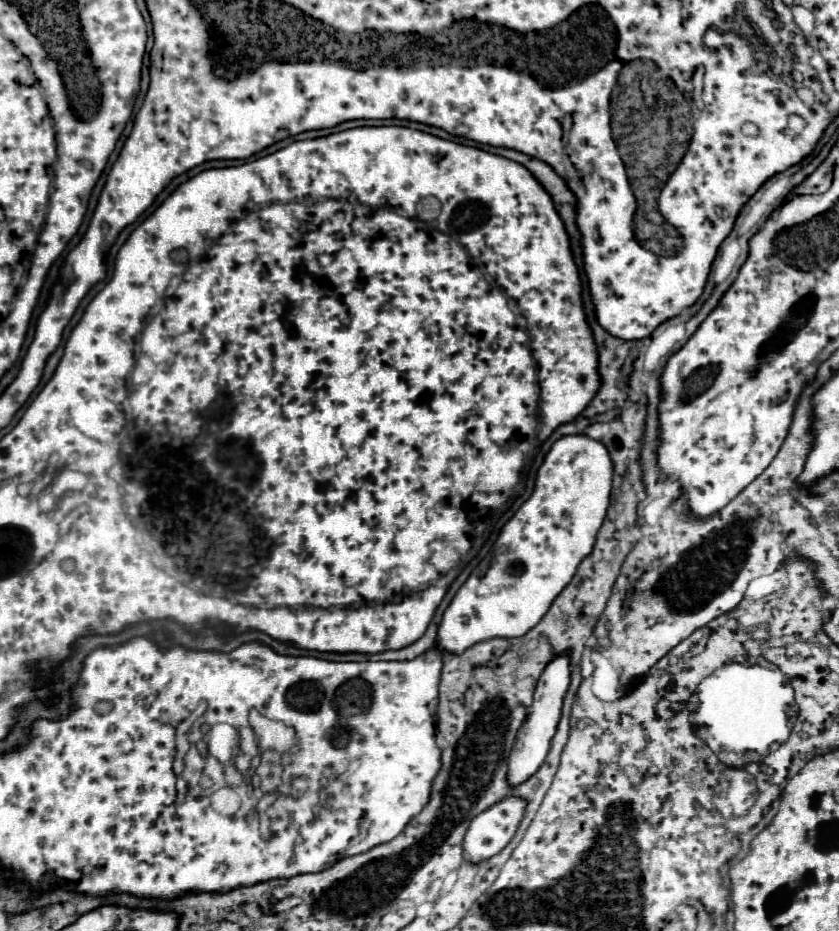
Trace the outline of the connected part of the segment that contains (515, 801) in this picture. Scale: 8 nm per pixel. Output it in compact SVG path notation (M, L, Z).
M507 796L495 802L479 816L475 816L463 840L463 850L467 858L471 862L481 862L501 852L515 836L523 820L525 808L527 808L525 798Z

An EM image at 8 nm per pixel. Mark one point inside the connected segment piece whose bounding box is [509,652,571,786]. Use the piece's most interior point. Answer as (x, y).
(532, 744)

